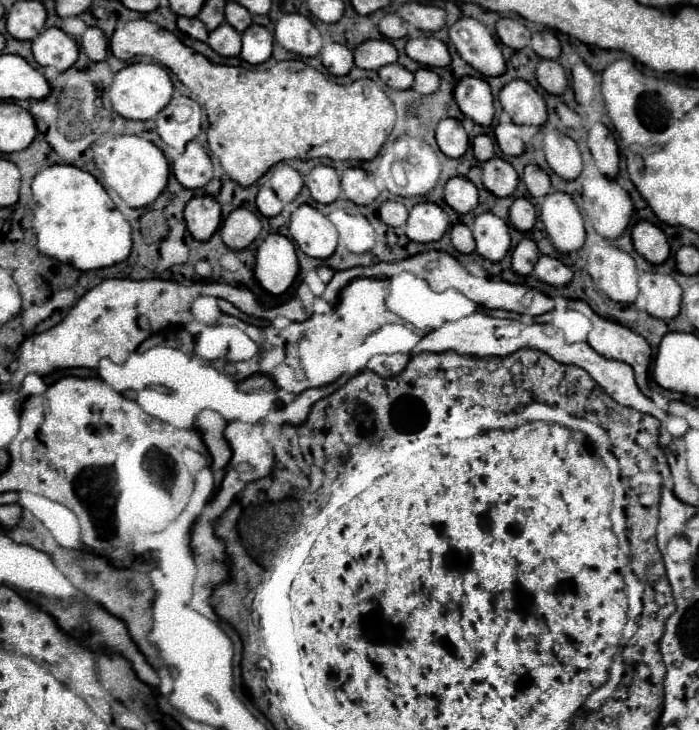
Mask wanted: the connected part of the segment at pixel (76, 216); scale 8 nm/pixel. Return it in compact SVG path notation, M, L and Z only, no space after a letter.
M51 165L33 179L33 229L37 235L37 249L61 263L67 263L81 271L111 267L121 263L131 253L131 225L123 213L115 207L103 185L87 171L73 165Z

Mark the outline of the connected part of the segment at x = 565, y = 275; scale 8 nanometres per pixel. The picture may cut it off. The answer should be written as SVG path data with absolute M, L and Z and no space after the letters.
M539 257L539 261L535 263L535 277L547 285L555 285L555 287L561 287L561 285L567 285L571 279L573 279L573 271L561 263L559 259L553 259L553 257Z

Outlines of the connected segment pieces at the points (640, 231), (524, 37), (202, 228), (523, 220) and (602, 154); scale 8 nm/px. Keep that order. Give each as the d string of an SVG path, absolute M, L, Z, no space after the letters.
M641 221L635 225L633 245L635 245L635 251L653 265L661 265L669 257L669 243L665 233L647 221Z
M499 19L497 21L497 37L503 45L519 51L519 49L527 47L527 43L531 39L531 31L515 19Z
M193 197L187 203L183 217L193 239L209 241L221 225L221 207L213 197Z
M525 197L515 199L515 203L511 205L511 211L509 211L509 219L511 219L511 223L515 225L517 231L521 231L521 233L531 231L533 225L535 225L535 219L537 219L533 203Z
M595 123L589 129L587 143L589 143L591 155L599 173L607 179L615 179L619 175L619 153L617 153L617 143L611 131L605 125Z

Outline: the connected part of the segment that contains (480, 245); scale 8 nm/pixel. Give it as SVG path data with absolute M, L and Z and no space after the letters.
M483 213L473 223L473 239L477 243L477 253L487 261L501 261L509 247L511 237L503 219L493 213Z

